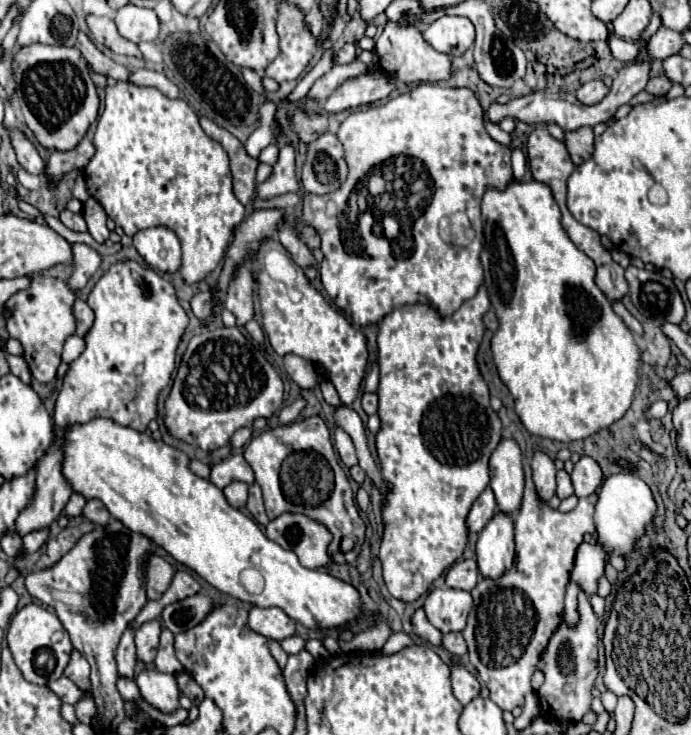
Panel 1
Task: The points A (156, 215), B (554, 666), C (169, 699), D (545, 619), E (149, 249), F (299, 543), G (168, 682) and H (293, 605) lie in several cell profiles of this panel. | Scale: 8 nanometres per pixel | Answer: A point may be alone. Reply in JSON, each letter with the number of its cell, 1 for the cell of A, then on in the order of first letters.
{"A":1,"B":2,"C":3,"D":4,"E":5,"F":6,"G":3,"H":7}

